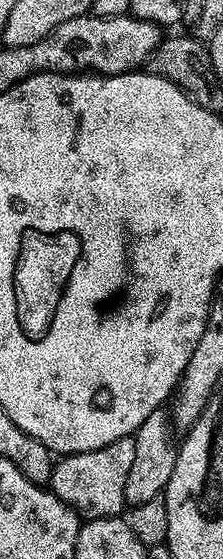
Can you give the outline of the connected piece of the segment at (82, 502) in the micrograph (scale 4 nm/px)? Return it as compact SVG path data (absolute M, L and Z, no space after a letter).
M133 436L116 439L116 443L108 443L108 447L83 453L67 453L55 460L48 488L83 518L117 517L127 508L124 487L135 459L136 443Z

